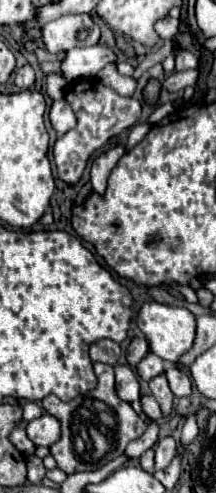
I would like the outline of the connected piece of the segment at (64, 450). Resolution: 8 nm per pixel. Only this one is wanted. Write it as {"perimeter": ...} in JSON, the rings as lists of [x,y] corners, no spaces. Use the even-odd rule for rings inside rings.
{"perimeter":[[[95,364],[95,374],[97,374],[97,388],[73,398],[71,402],[61,402],[57,396],[45,396],[43,398],[43,408],[49,414],[43,414],[37,420],[31,420],[25,428],[29,440],[33,440],[35,446],[51,446],[51,454],[57,460],[57,466],[65,474],[73,472],[93,472],[99,470],[103,464],[109,460],[117,458],[119,454],[125,452],[125,446],[139,438],[147,424],[135,414],[131,404],[123,402],[115,394],[115,384],[113,384],[113,366],[109,364]]]}

